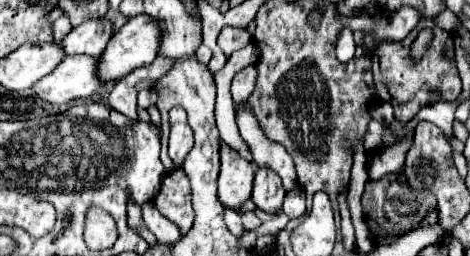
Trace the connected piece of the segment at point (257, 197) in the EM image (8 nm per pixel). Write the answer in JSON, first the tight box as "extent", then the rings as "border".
{"extent":[252,166,286,212],"border":[[[260,166],[256,170],[254,192],[252,192],[252,200],[256,202],[256,206],[266,212],[278,212],[282,208],[284,194],[286,190],[280,182],[280,176],[276,176],[276,172],[272,172],[270,168]]]}

